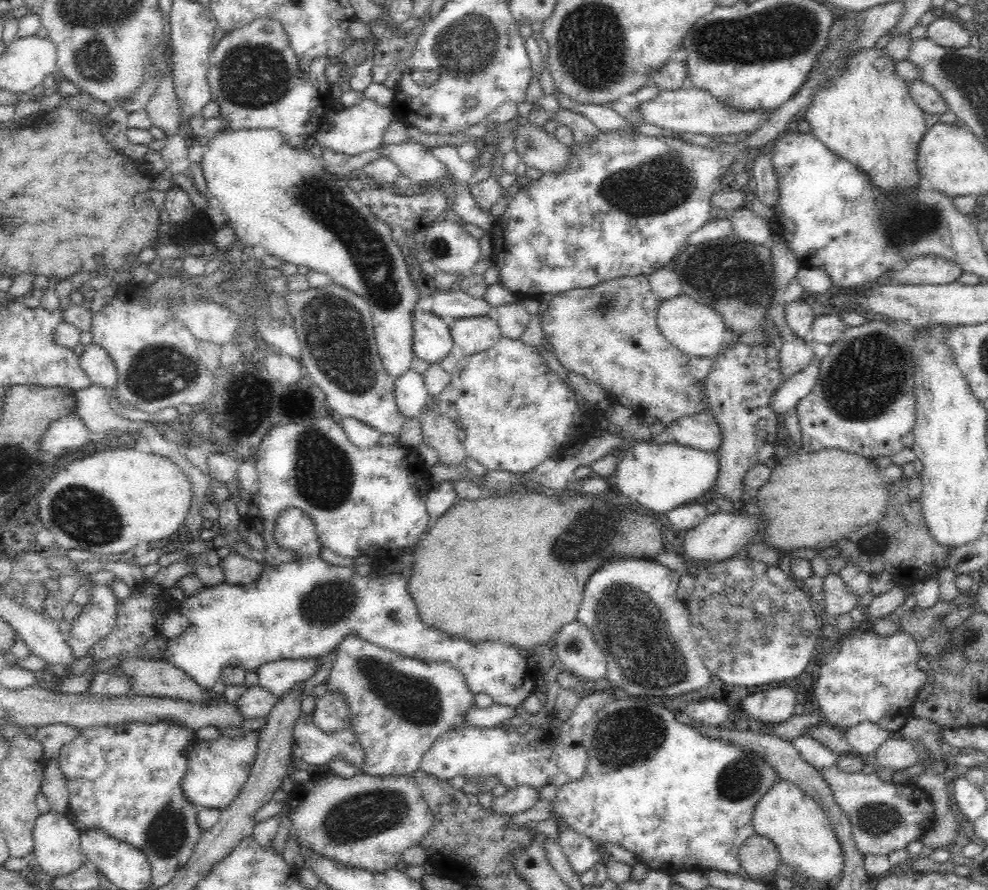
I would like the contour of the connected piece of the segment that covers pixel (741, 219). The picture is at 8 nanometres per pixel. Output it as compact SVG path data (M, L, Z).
M735 209L730 212L729 217L736 237L755 245L768 243L771 234L770 223L756 215L752 209Z

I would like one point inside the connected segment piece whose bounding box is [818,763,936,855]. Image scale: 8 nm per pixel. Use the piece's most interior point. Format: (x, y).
(884, 817)

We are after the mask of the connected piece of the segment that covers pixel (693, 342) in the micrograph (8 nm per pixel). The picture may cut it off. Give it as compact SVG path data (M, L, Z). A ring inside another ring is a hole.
M682 294L670 300L660 301L657 325L666 340L678 350L690 357L712 357L725 344L723 335L728 330L722 315L713 308L694 300L690 295Z

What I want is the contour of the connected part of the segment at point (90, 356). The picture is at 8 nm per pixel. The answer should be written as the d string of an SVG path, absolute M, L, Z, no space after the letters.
M90 343L84 347L78 358L80 368L90 379L90 384L101 386L111 392L116 386L117 376L110 355L102 347Z

